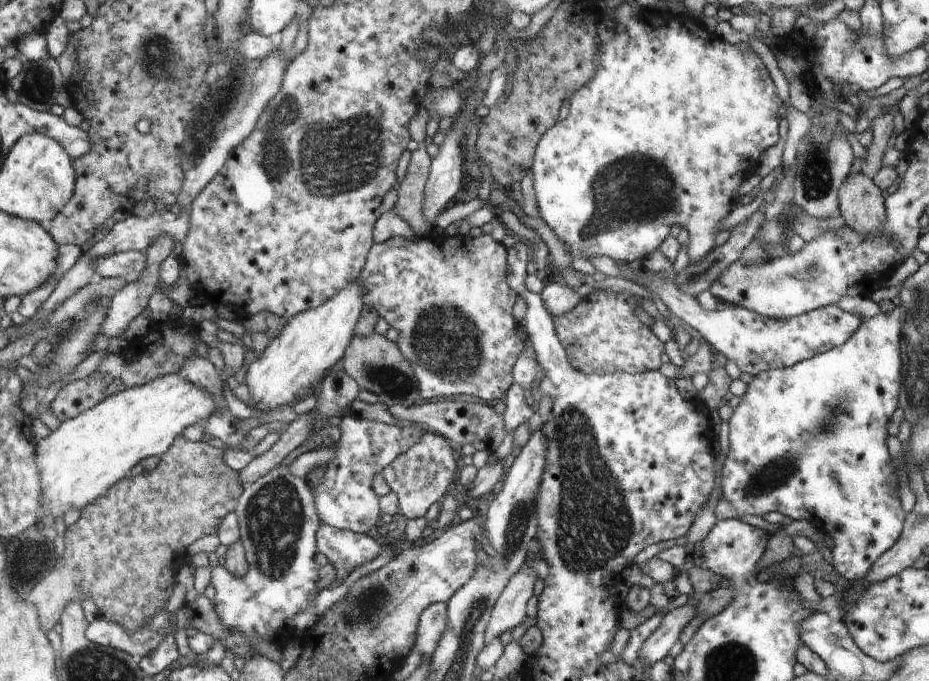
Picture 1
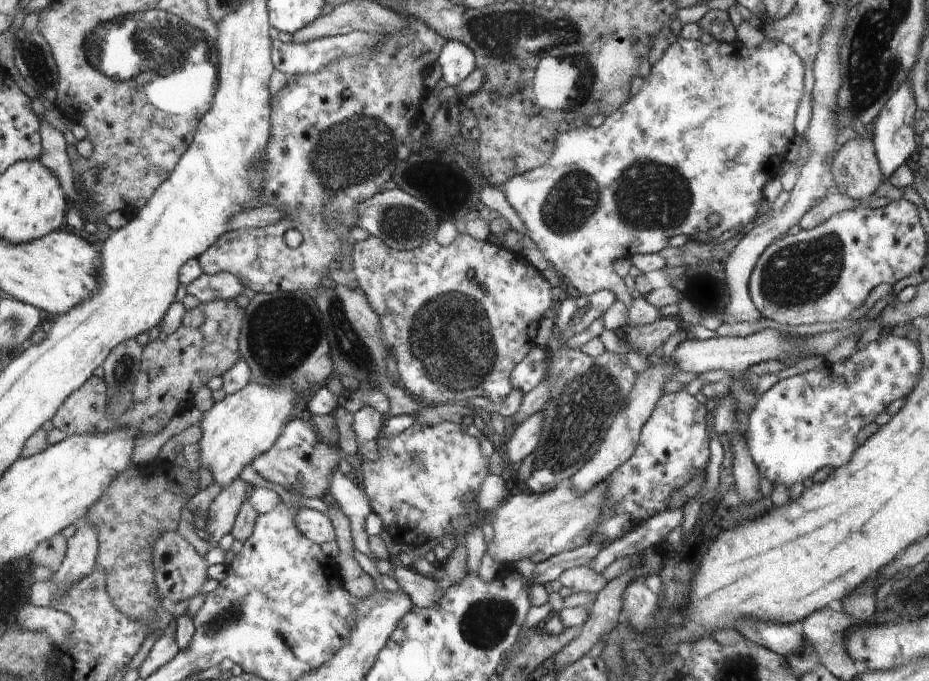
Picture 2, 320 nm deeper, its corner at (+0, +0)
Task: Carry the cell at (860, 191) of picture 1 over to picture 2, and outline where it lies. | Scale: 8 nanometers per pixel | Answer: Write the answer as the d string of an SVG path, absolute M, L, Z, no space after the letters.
M859 134L837 150L832 158L831 171L837 192L862 204L883 180L873 140Z

